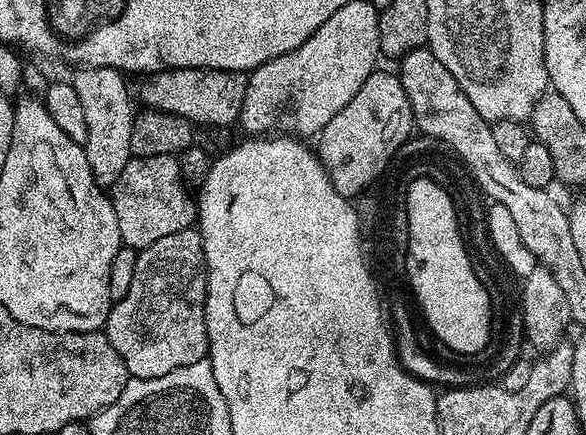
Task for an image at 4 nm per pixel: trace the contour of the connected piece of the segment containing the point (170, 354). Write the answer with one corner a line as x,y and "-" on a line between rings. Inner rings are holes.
197,229
172,232
172,236
164,236
156,244
148,244
138,251
132,284
128,293
111,305
104,333
112,348
120,352
120,360
124,360
130,378
168,376
176,368
196,364
196,360
207,357
210,341
206,331
206,257
202,235

